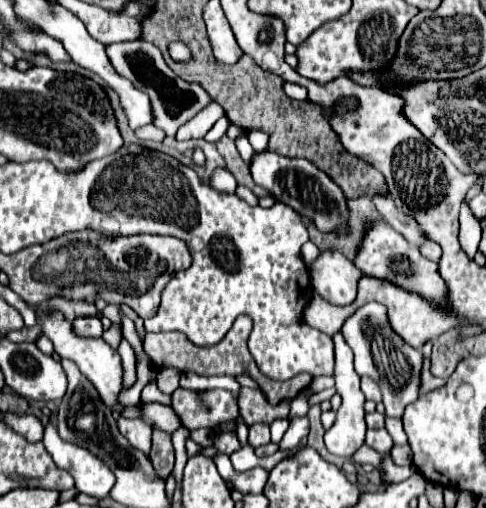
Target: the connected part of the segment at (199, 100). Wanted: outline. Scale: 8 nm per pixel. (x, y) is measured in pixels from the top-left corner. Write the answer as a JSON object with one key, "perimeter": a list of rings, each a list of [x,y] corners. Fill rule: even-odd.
{"perimeter":[[[119,42],[119,44],[107,44],[105,46],[107,58],[111,60],[117,74],[127,78],[135,88],[149,94],[153,112],[155,112],[155,126],[165,132],[165,136],[173,138],[177,128],[191,120],[203,106],[211,102],[207,98],[205,90],[199,84],[183,82],[163,60],[159,48],[155,48],[151,42]]]}

